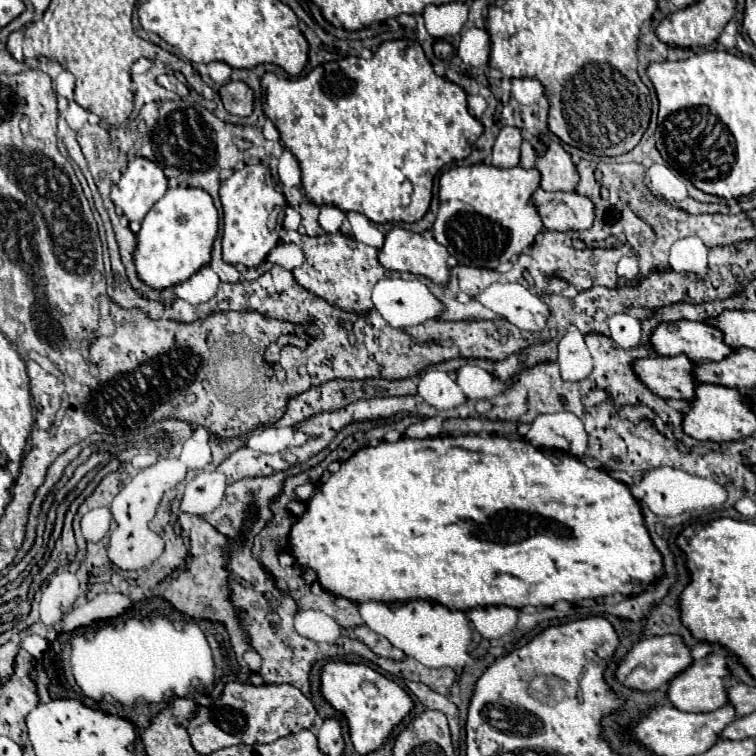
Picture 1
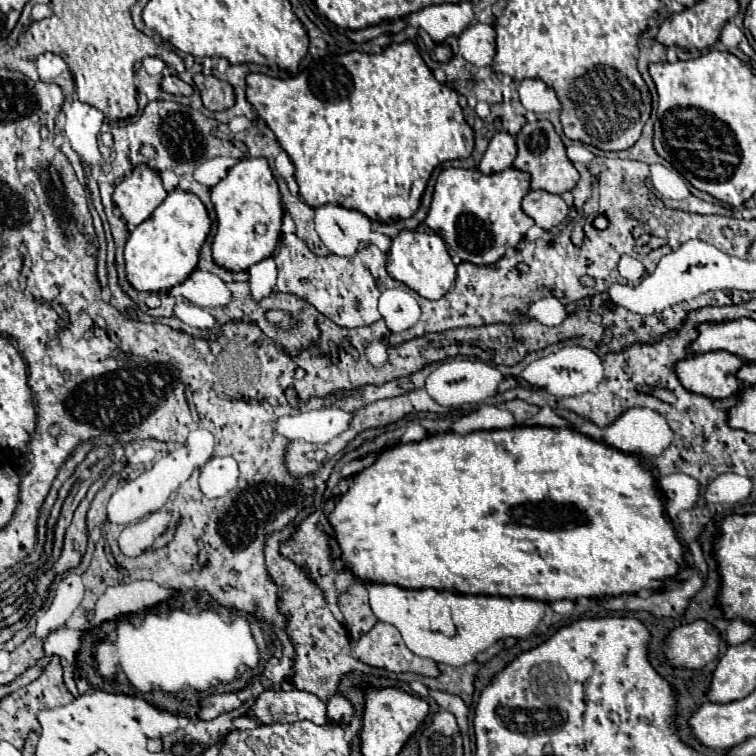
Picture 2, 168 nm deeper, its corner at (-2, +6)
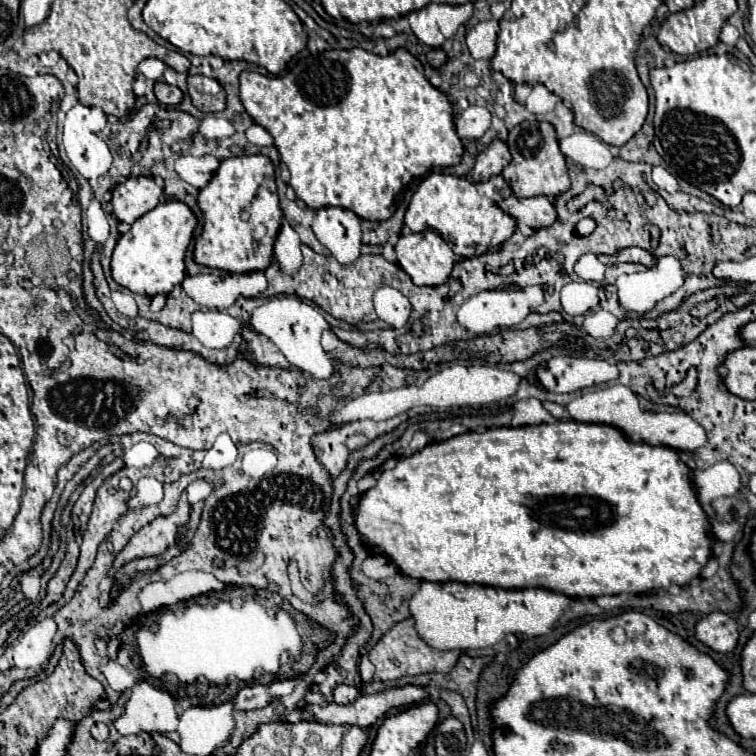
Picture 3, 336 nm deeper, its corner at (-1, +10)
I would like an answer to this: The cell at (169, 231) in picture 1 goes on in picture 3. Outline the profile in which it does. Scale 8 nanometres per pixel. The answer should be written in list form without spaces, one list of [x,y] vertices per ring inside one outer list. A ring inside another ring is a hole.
[[[177,199],[161,201],[153,211],[139,217],[131,229],[121,235],[111,257],[113,279],[131,293],[155,297],[169,293],[185,277],[185,253],[197,227],[195,213]]]

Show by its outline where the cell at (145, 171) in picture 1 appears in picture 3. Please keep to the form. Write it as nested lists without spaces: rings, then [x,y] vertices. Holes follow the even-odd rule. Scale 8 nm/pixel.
[[[129,177],[113,189],[113,215],[131,225],[155,209],[161,197],[163,189],[153,177]]]

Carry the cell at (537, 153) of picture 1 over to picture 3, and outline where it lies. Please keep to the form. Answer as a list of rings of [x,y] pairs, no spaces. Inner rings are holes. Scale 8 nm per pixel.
[[[523,121],[509,131],[507,139],[513,161],[503,169],[503,177],[511,183],[515,197],[535,197],[547,195],[557,197],[571,187],[565,157],[559,151],[555,127],[547,121]]]

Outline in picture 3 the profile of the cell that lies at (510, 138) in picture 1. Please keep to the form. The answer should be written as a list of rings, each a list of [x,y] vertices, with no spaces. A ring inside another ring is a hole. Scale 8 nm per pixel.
[[[493,139],[487,149],[483,149],[477,157],[477,163],[471,171],[473,181],[487,181],[493,175],[499,175],[505,165],[511,163],[511,153],[501,139]]]

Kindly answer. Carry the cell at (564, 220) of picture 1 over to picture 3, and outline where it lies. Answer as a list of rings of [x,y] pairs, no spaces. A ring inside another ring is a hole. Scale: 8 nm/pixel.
[[[537,195],[537,197],[507,197],[499,201],[499,207],[507,211],[519,225],[527,225],[533,229],[549,227],[557,219],[557,211],[553,205],[553,199],[547,195]]]

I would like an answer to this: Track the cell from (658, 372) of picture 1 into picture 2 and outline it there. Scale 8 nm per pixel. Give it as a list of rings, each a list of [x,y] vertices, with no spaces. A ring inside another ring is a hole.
[[[712,351],[702,355],[690,355],[676,365],[676,373],[682,385],[712,399],[728,399],[742,391],[742,381],[736,377],[748,361],[728,351]]]

